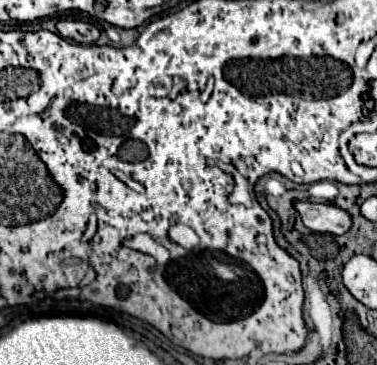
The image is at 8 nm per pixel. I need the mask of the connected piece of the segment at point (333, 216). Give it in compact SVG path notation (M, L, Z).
M293 201L295 211L301 215L303 225L317 233L328 233L331 235L343 235L351 229L352 221L350 215L337 209L335 205L327 203L311 203L311 201Z

